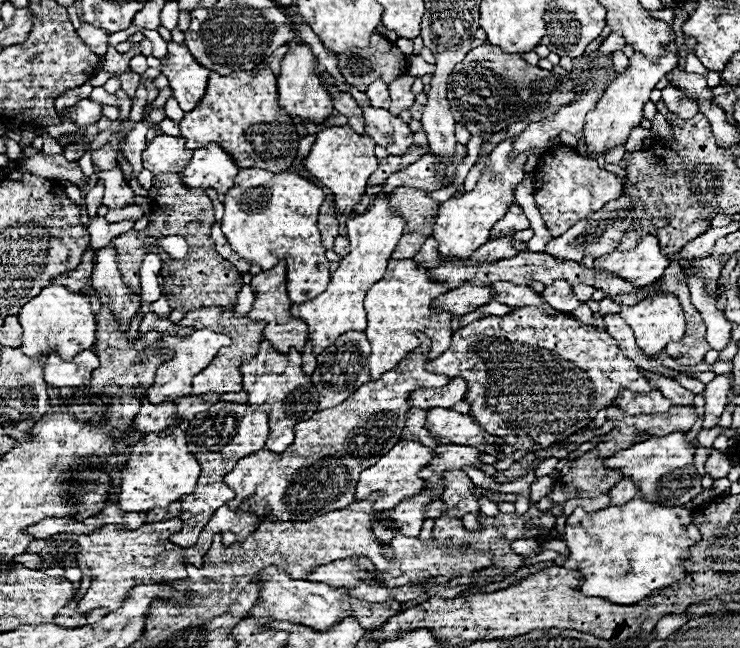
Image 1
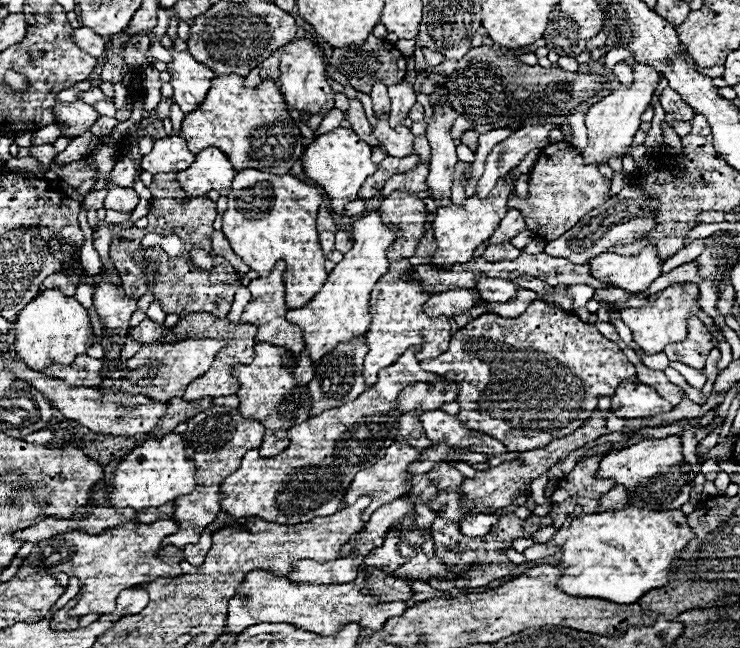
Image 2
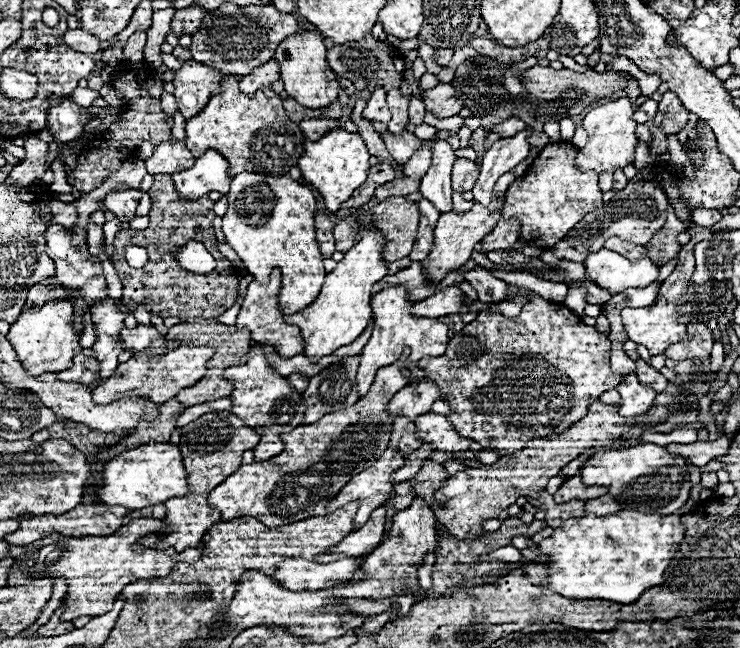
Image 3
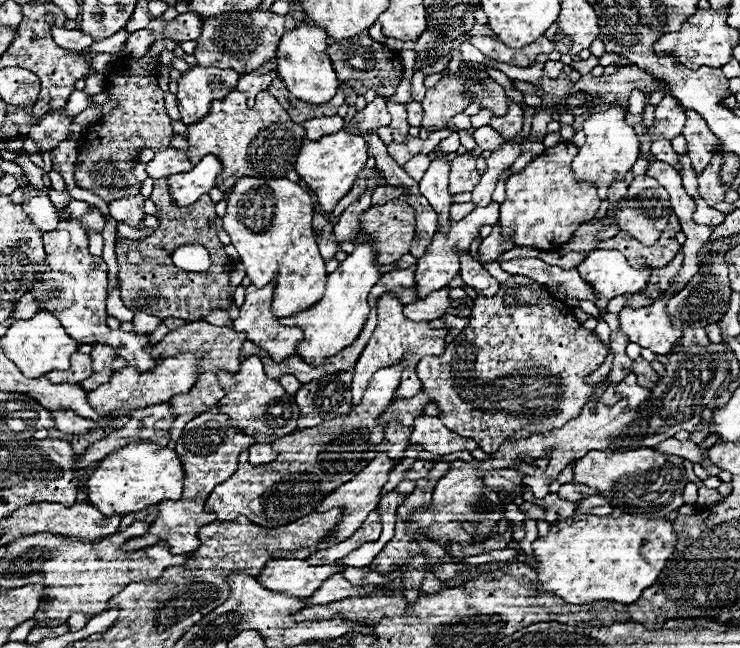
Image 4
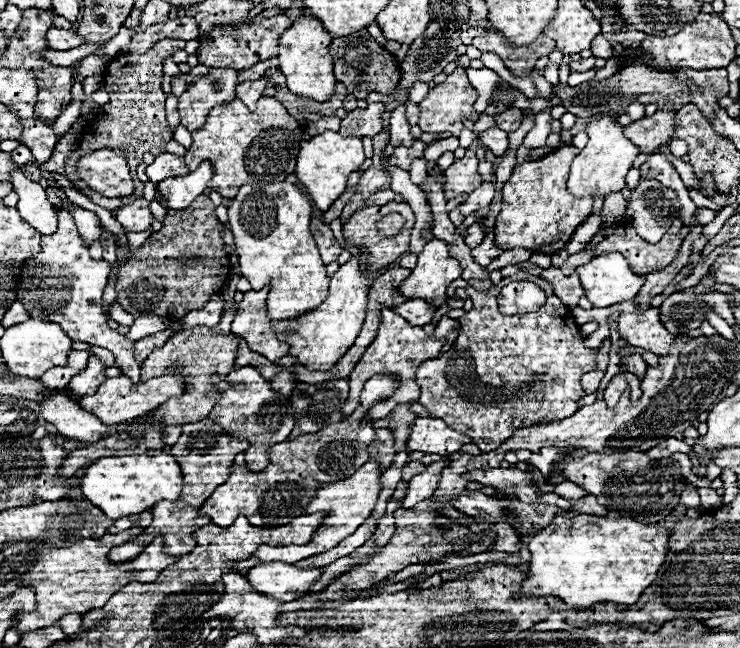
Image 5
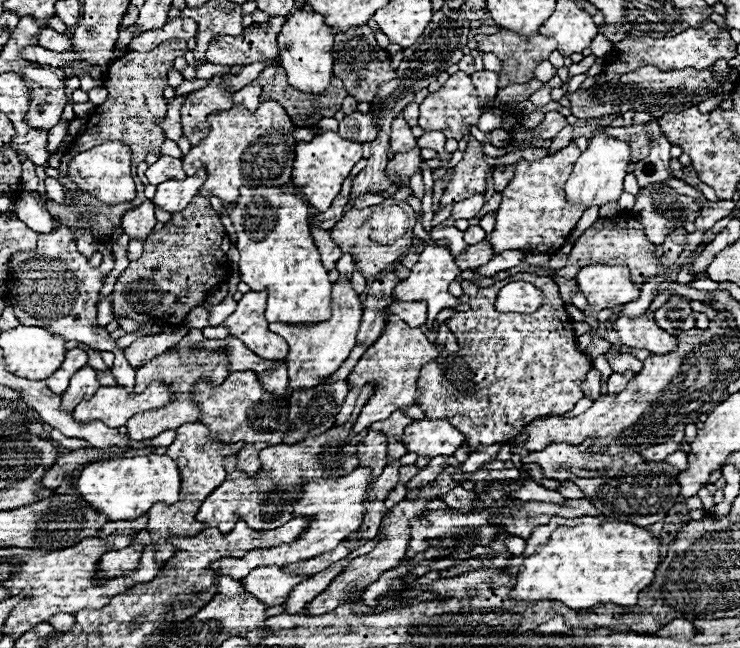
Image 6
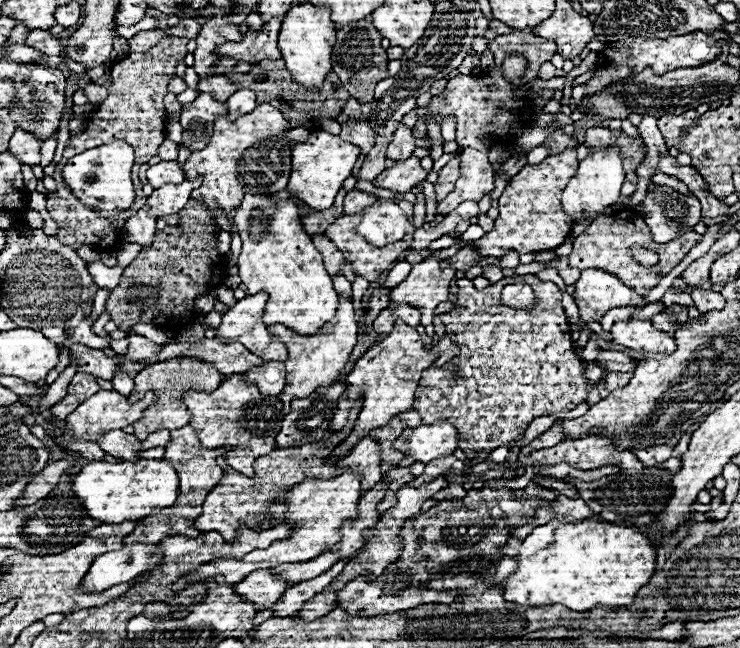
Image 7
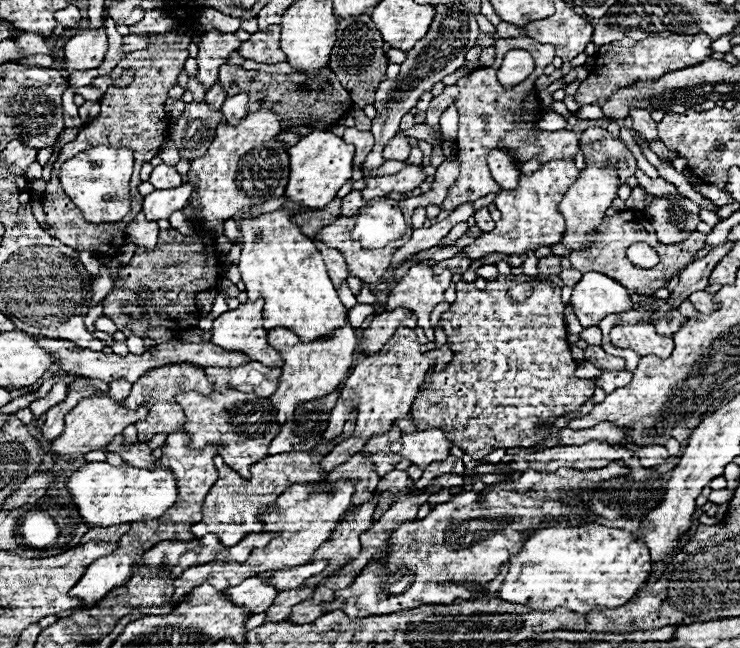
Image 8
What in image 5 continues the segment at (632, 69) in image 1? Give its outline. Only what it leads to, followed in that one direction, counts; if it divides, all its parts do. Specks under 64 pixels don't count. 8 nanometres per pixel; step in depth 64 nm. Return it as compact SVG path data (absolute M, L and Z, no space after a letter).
M602 116L586 126L586 134L588 134L588 144L572 162L568 190L576 192L576 196L584 194L598 196L598 192L606 196L610 192L624 188L626 172L630 170L634 158L640 154L638 146L624 136L624 126L616 122L616 116Z

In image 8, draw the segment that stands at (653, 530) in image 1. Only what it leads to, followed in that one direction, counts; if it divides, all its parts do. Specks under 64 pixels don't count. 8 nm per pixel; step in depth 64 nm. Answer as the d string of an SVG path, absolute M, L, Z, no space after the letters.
M552 524L546 528L538 528L524 542L522 550L510 558L510 570L506 580L498 592L498 596L512 604L524 604L532 610L554 610L556 606L568 608L578 614L588 614L600 608L618 608L628 604L638 588L650 578L652 560L650 550L644 542L638 542L628 530L622 528L606 528L602 524L582 524L582 526L564 526Z

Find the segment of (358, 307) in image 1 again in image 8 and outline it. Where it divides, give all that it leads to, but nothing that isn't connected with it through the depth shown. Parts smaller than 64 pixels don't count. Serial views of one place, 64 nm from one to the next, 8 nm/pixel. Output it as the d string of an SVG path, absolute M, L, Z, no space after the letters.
M344 320L342 328L334 330L334 336L330 338L318 338L312 342L302 342L294 332L288 328L272 328L268 330L268 342L282 352L284 356L284 372L278 382L276 394L270 396L270 400L278 408L278 420L280 424L292 416L296 404L304 400L316 400L316 396L326 396L328 392L336 390L344 380L354 360L354 350L358 344L356 330L350 326L350 320Z

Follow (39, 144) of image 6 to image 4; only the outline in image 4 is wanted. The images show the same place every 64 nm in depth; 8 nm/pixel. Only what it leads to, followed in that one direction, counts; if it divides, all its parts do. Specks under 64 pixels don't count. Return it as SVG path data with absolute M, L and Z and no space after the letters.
M54 110L54 112L48 112L40 124L32 126L30 132L26 134L26 138L32 138L40 144L40 154L44 154L46 150L52 150L56 148L62 140L68 140L70 136L70 128L74 124L74 116L66 116L64 110Z

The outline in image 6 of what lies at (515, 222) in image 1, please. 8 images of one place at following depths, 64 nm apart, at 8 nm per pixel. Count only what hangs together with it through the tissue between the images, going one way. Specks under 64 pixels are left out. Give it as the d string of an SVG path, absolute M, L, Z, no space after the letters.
M488 240L476 244L476 246L468 246L468 250L456 258L456 264L466 270L466 268L478 268L478 266L484 266L488 264L496 254L492 252L492 246Z

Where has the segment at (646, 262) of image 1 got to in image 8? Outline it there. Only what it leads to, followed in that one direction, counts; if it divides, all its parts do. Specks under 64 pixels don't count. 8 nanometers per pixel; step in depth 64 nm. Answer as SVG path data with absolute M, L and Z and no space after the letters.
M584 272L582 280L574 286L570 304L584 328L598 326L602 318L616 312L634 308L634 298L628 290L600 272Z

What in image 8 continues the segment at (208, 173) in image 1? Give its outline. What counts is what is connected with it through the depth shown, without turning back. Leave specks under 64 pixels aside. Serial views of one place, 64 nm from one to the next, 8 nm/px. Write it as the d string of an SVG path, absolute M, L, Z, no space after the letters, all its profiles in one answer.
M182 184L178 188L166 188L166 190L154 190L152 194L144 196L144 214L148 220L162 220L170 218L172 212L182 210L188 206L190 194L194 186L192 184Z

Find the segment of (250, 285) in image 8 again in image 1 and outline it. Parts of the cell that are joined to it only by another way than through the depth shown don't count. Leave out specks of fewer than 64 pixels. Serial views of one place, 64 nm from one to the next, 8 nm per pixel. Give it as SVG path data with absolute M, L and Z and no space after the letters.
M244 168L236 176L236 186L224 196L224 220L222 232L228 238L236 254L258 264L262 270L286 260L288 264L288 296L292 304L308 302L330 280L328 260L318 232L318 208L326 194L320 186L298 176L296 172L268 172L260 168Z

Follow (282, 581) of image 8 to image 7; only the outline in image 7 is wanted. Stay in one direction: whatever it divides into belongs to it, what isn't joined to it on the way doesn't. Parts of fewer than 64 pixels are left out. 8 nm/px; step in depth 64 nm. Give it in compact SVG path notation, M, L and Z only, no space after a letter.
M324 552L314 560L300 562L300 564L282 564L280 568L274 568L272 572L276 572L278 576L284 576L284 580L290 580L290 584L298 584L298 582L320 576L338 560L340 560L340 552Z

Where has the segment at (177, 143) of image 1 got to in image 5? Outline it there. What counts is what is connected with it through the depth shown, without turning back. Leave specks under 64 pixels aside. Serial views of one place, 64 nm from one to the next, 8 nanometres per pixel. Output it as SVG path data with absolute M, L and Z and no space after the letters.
M168 152L158 154L156 160L146 168L146 174L154 184L164 180L164 176L182 176L188 172L190 172L190 168L186 166L184 158L176 156L176 154L168 154Z

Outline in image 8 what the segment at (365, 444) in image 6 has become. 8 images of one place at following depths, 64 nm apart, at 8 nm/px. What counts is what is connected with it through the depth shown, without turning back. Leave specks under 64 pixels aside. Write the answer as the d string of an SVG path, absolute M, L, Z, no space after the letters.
M366 450L356 452L348 462L337 466L333 472L328 474L327 481L336 481L340 478L356 480L356 496L352 498L352 506L364 504L372 498L376 486L378 486L378 474L374 472L372 460L368 458Z

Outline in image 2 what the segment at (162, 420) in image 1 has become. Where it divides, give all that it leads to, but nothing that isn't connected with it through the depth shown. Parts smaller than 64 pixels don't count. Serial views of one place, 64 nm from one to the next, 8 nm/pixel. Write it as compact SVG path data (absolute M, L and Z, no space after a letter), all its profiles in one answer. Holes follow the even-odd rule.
M10 364L10 368L12 368L14 376L20 376L20 378L28 380L32 386L40 388L44 392L46 400L50 400L50 404L54 408L58 408L64 418L74 420L74 422L82 424L84 428L98 432L98 434L128 434L128 436L150 434L166 414L168 404L156 404L156 402L148 400L146 396L132 396L132 394L124 394L124 392L108 396L108 394L102 394L98 388L70 386L66 382L48 378L42 372L32 372L22 364ZM128 408L132 408L132 412L128 412Z

